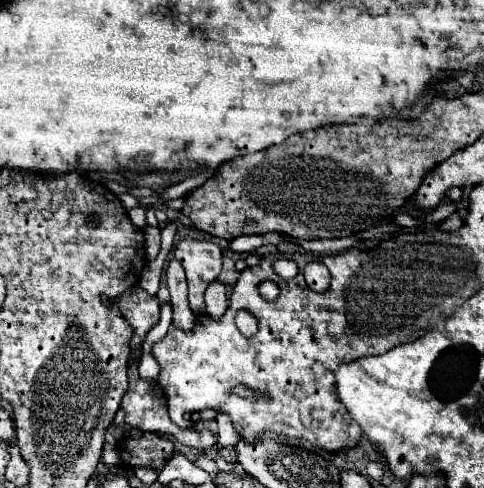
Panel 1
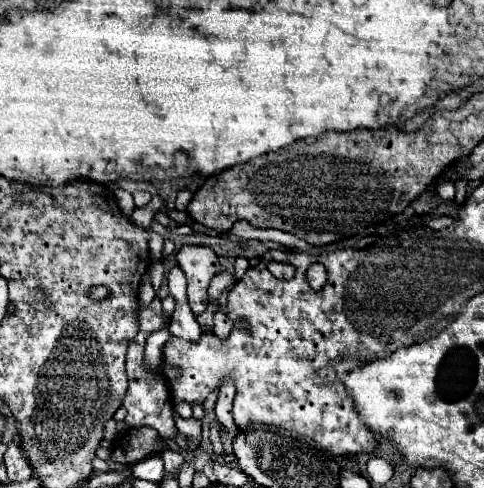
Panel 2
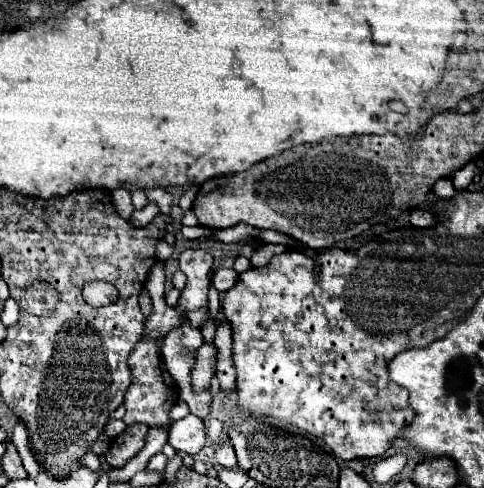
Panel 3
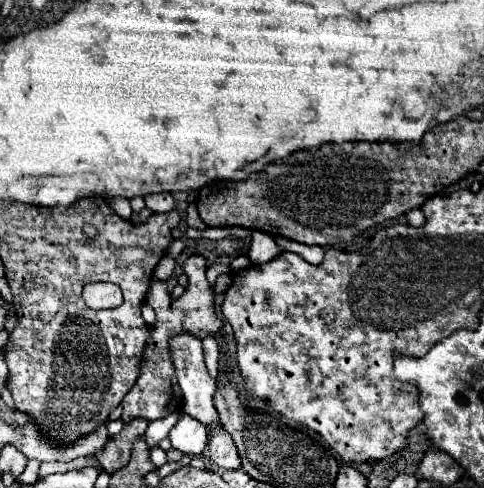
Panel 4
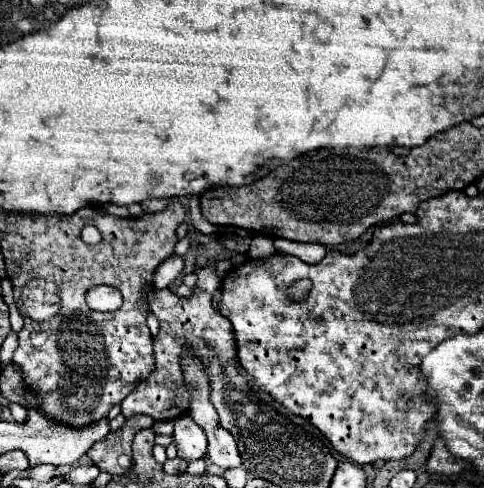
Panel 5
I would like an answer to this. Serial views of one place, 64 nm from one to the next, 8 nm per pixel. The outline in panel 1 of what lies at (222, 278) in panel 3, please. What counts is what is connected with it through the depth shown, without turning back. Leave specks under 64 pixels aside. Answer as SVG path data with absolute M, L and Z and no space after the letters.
M218 280L211 282L206 289L204 302L206 302L206 312L214 318L220 318L228 308L225 285Z

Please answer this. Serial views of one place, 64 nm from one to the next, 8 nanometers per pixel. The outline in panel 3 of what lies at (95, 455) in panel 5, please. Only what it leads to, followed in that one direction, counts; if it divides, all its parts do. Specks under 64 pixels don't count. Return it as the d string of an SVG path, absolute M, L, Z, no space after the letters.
M132 424L132 426L128 426L120 436L116 436L110 442L110 450L106 452L104 460L112 468L122 468L130 458L134 458L144 448L148 430L150 428L146 424Z

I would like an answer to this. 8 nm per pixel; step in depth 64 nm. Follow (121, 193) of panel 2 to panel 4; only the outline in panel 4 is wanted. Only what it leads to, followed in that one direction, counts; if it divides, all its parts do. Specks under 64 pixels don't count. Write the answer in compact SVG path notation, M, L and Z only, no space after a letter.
M108 198L108 204L110 204L110 208L118 214L118 216L122 216L124 220L126 218L130 218L130 214L132 214L132 206L130 206L130 200L126 200L126 198Z

